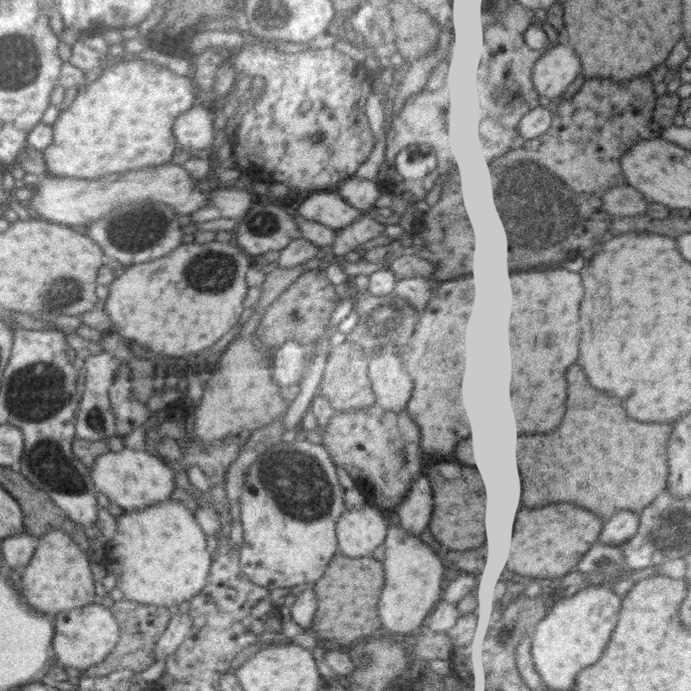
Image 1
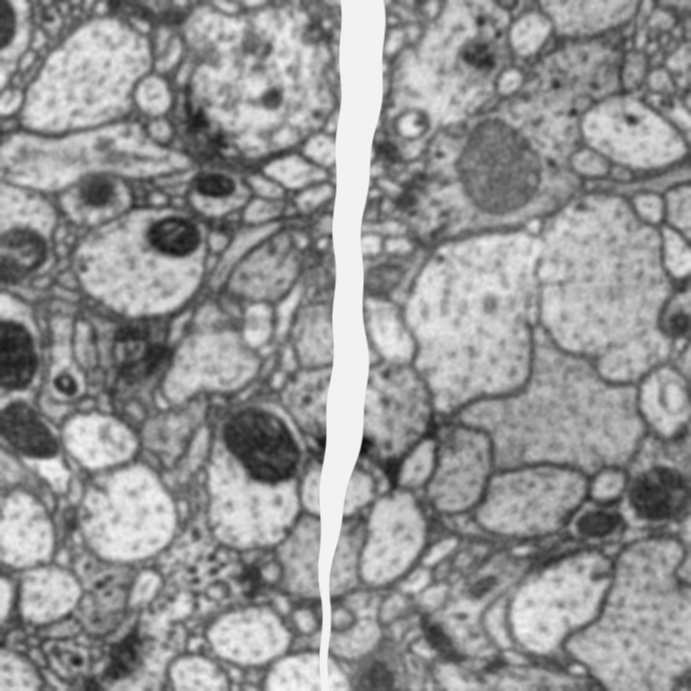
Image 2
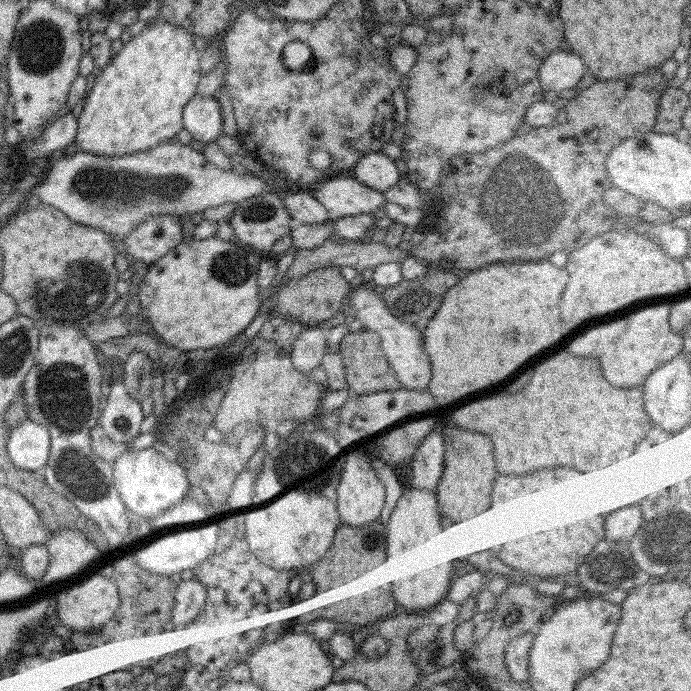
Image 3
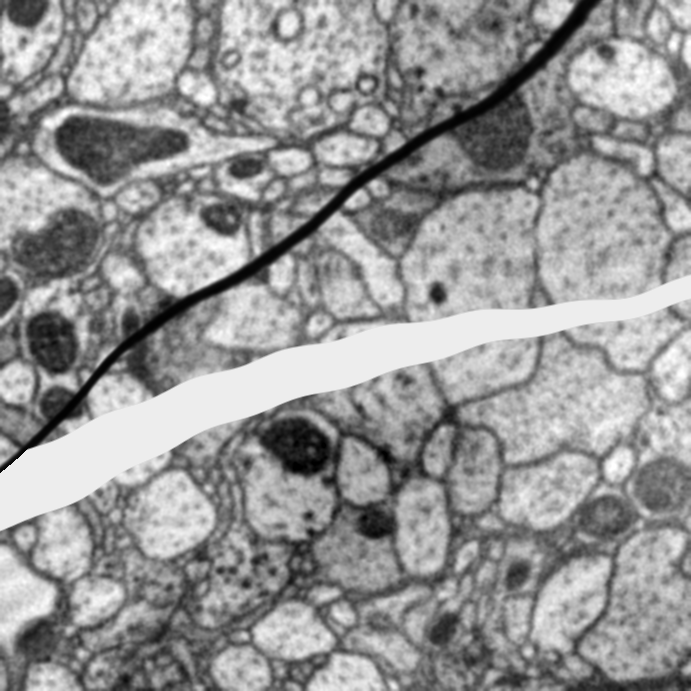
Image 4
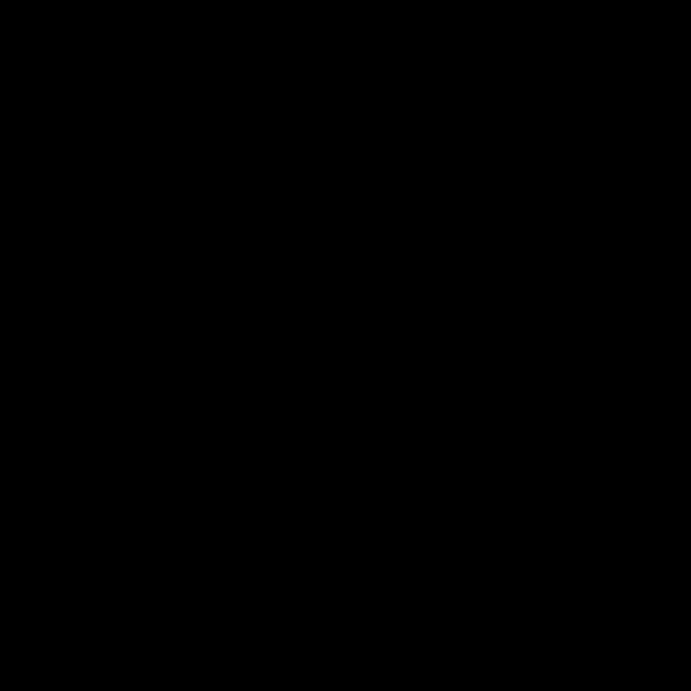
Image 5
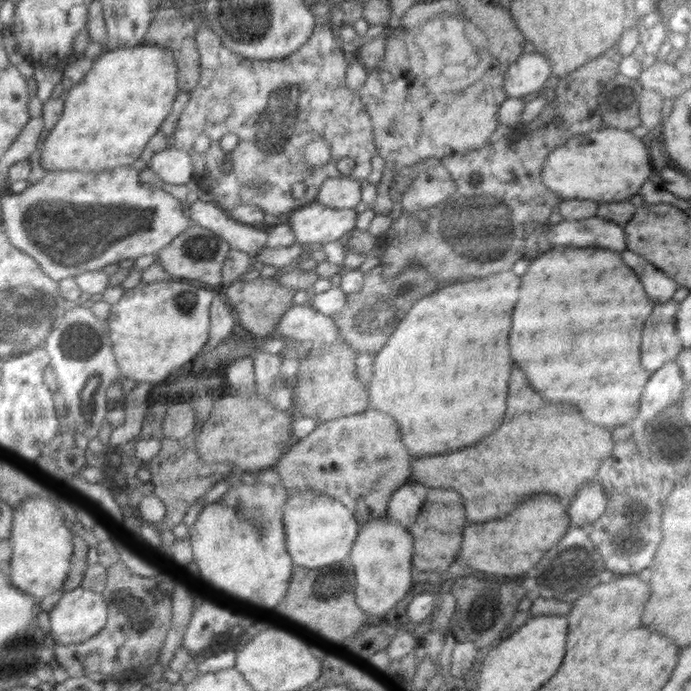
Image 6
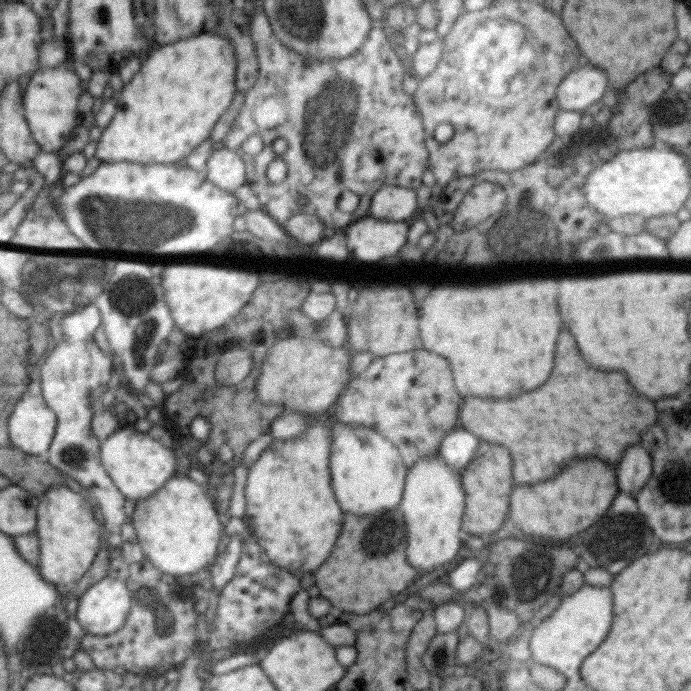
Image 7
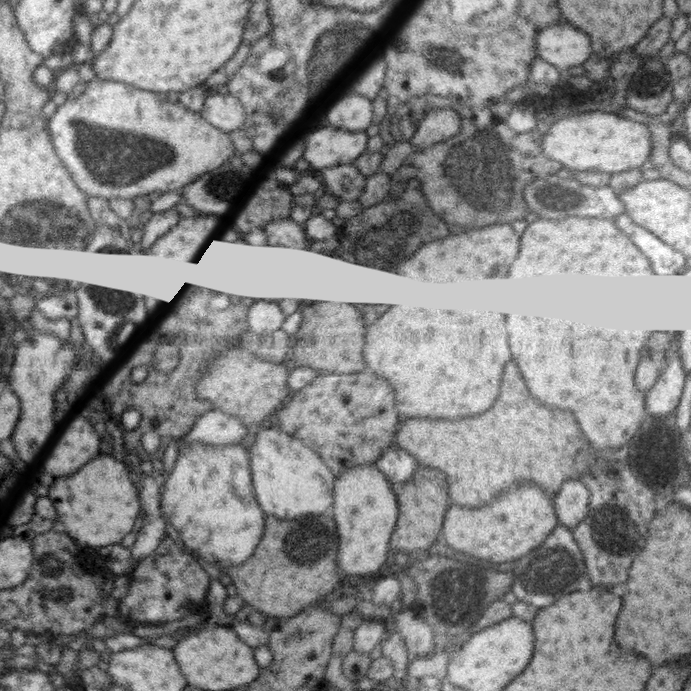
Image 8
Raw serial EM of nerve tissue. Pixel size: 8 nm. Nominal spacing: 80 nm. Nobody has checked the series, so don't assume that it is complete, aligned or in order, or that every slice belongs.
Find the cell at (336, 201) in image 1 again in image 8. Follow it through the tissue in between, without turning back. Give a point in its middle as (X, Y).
(328, 147)

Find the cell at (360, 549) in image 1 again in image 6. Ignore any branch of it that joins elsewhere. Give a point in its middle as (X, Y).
(319, 532)

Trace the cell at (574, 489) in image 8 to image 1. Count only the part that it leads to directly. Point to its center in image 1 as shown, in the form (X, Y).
(618, 530)

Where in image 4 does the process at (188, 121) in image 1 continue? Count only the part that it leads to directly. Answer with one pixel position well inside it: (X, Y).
(199, 87)

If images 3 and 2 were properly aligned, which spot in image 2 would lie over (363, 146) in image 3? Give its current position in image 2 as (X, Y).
(313, 122)

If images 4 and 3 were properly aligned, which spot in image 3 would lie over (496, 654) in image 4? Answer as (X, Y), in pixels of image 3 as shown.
(494, 683)

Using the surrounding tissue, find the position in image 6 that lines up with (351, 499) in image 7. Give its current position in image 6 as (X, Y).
(300, 550)

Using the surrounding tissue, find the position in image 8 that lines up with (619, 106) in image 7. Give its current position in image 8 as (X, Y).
(595, 73)

